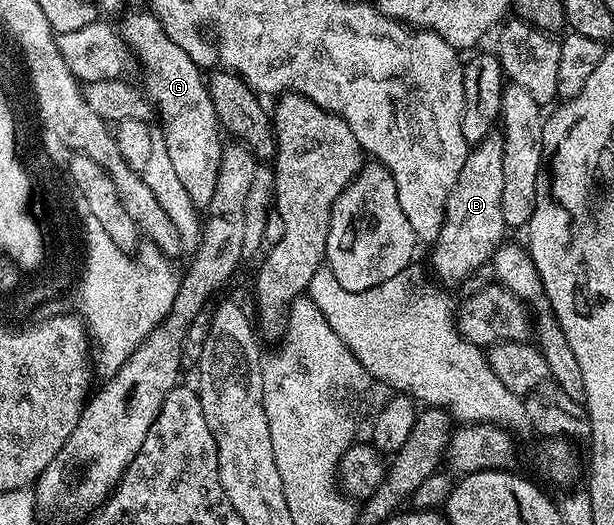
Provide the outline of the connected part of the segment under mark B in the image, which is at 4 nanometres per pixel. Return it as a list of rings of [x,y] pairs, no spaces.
[[[493,133],[475,144],[469,150],[466,161],[462,165],[462,173],[458,173],[458,181],[454,181],[454,189],[446,201],[444,224],[438,233],[436,242],[431,244],[432,267],[436,275],[444,283],[460,283],[468,279],[480,266],[487,264],[497,247],[505,240],[506,228],[502,217],[502,153],[504,152],[503,134]]]

